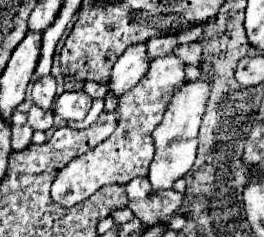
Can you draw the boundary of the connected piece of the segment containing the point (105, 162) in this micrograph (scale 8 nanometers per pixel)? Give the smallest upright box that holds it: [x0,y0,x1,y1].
[52,55,184,207]

